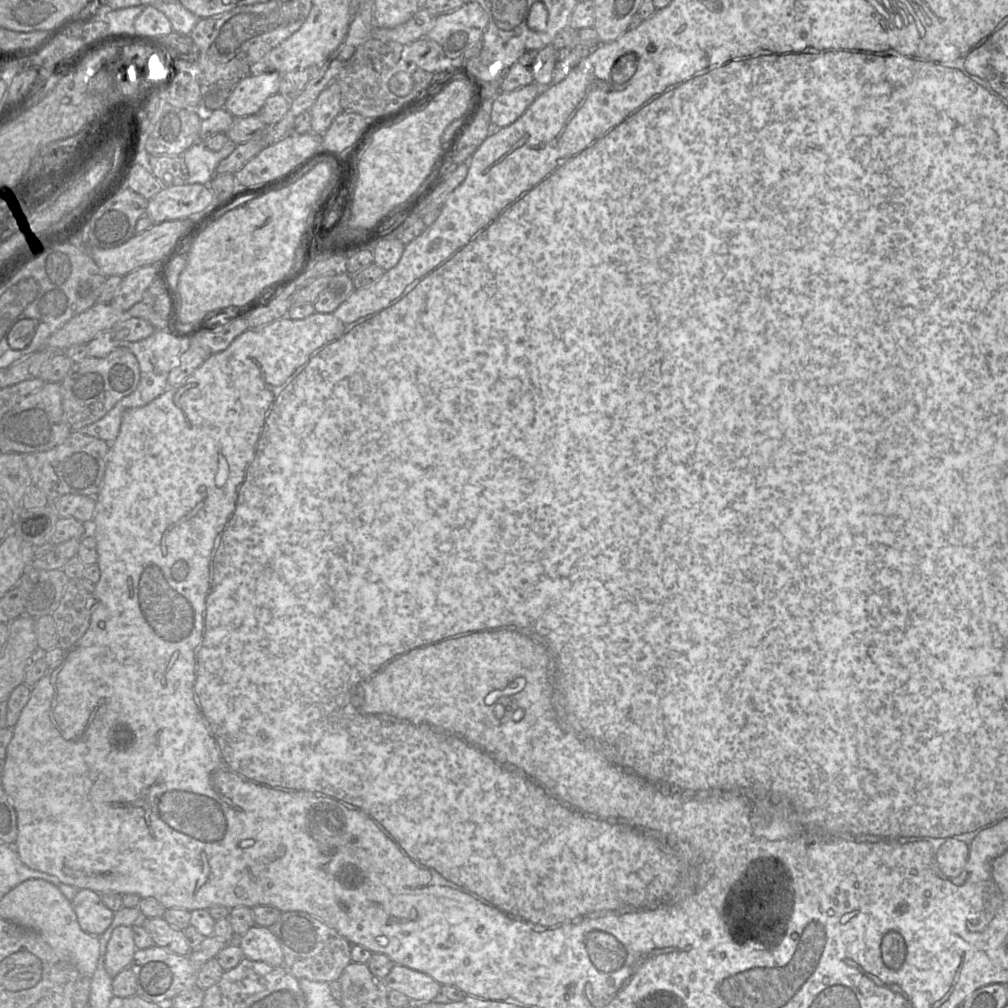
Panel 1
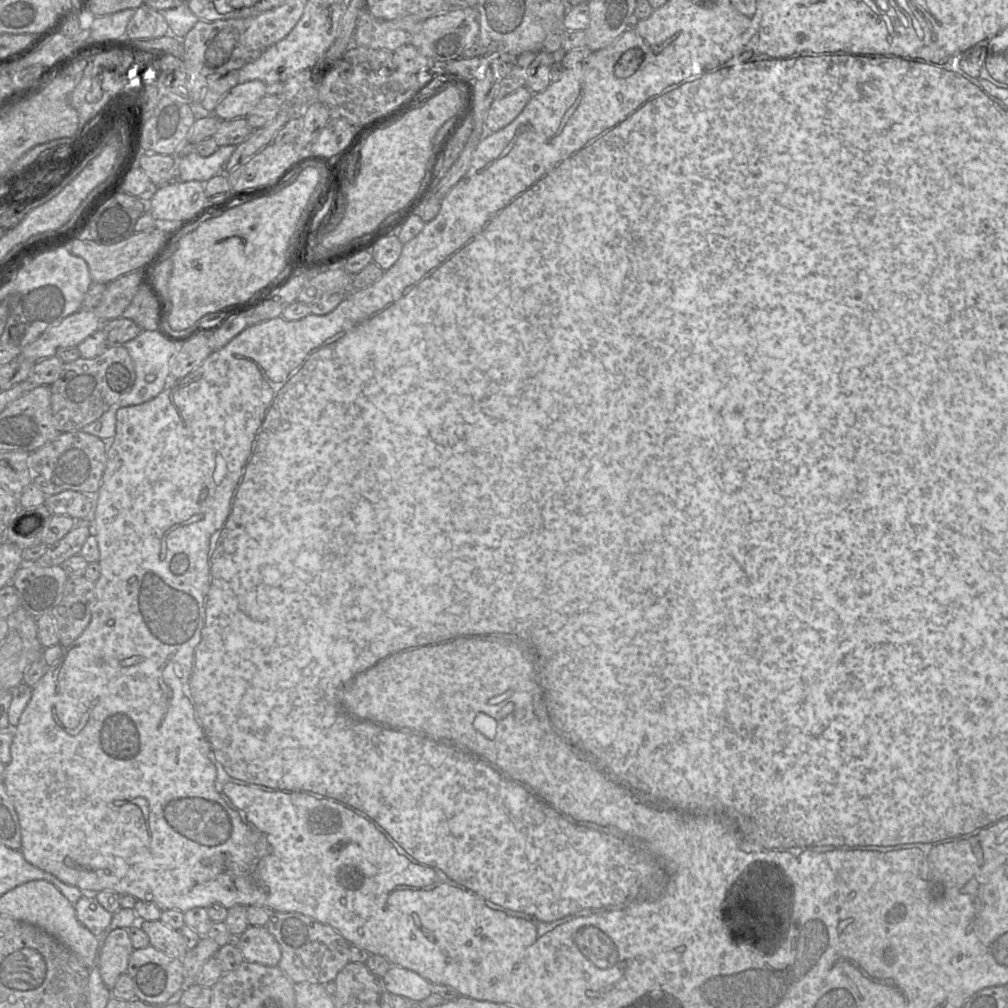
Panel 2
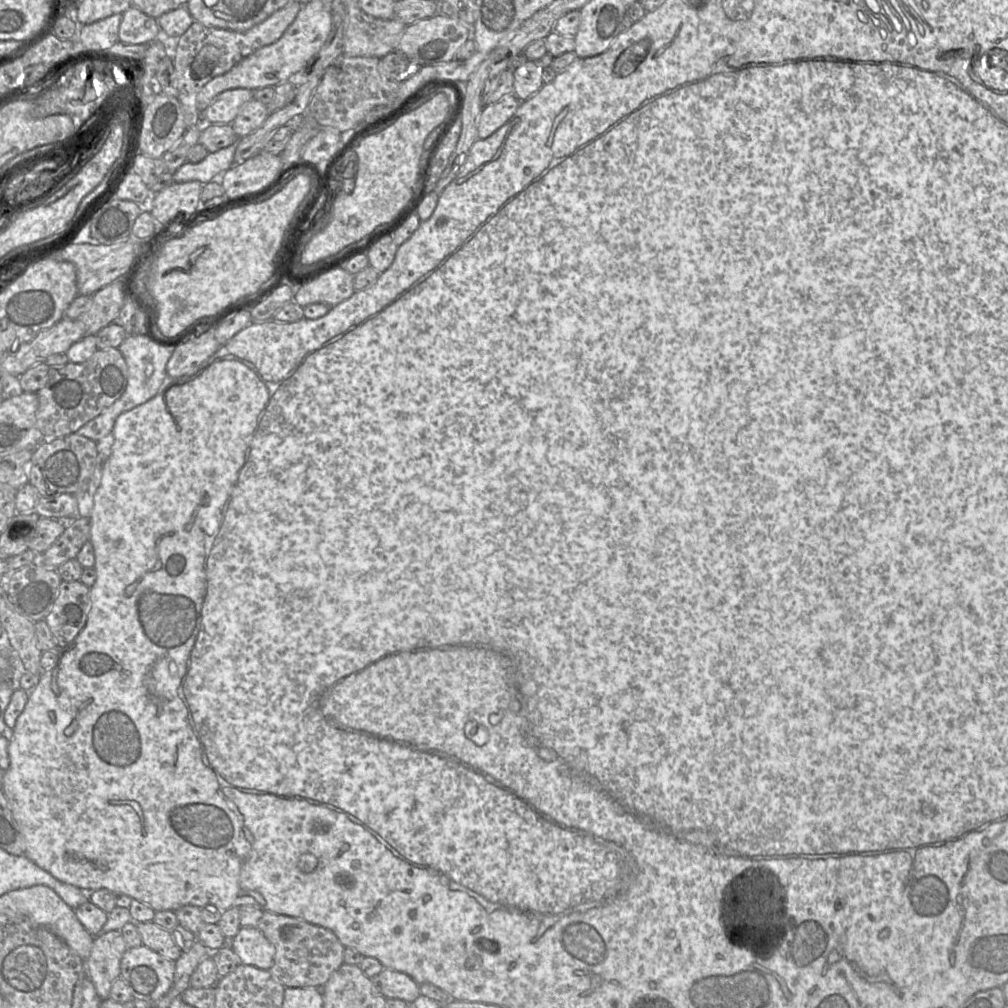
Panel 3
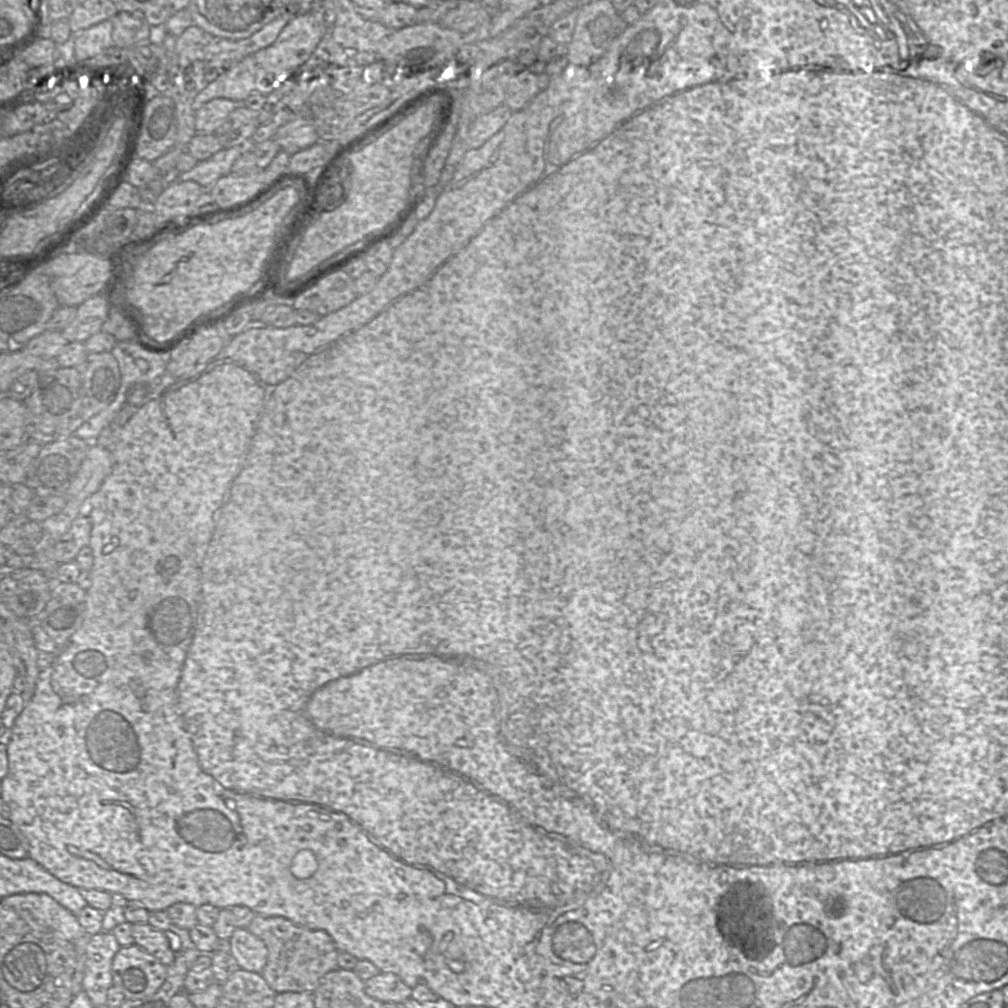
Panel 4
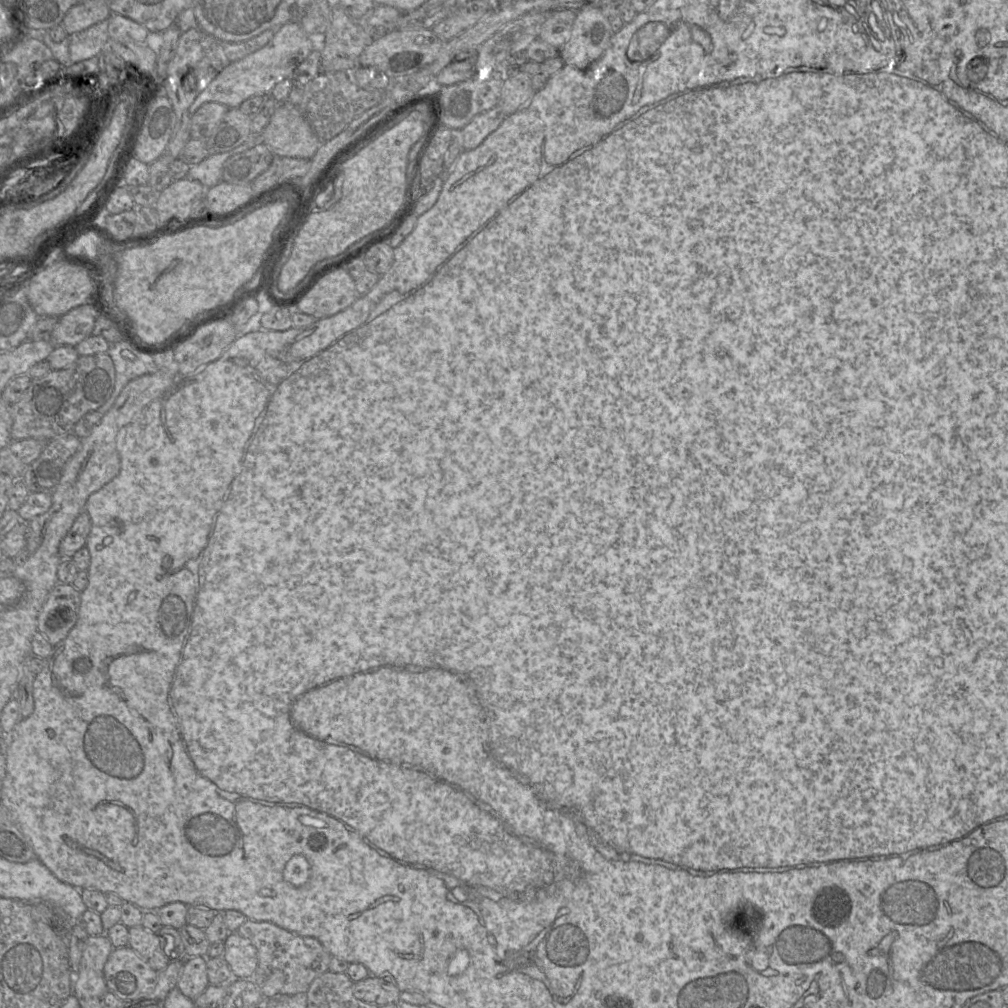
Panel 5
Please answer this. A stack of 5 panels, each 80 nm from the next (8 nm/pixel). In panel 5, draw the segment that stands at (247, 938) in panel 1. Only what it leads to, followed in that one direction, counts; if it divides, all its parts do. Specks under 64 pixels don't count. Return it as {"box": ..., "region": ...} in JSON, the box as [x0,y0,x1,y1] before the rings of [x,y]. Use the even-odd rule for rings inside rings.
{"box":[223,931,258,979],"region":[[[236,931],[228,934],[224,945],[223,957],[232,971],[233,978],[248,979],[258,965],[256,947]]]}

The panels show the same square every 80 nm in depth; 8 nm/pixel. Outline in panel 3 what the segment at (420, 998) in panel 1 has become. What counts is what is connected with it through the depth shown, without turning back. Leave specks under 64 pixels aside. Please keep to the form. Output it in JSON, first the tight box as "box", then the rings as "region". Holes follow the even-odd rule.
{"box":[370,967,420,1003],"region":[[[384,967],[382,972],[370,979],[385,998],[398,998],[412,1003],[420,996],[420,984],[406,973]]]}

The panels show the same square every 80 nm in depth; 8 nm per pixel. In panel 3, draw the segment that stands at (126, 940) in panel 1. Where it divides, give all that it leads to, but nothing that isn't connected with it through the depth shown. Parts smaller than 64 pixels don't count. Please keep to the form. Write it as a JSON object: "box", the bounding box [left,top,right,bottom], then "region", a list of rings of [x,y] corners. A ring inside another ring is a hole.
{"box":[85,930,127,1000],"region":[[[120,930],[100,933],[94,937],[91,953],[85,961],[86,976],[91,979],[102,1000],[110,997],[111,987],[120,977],[120,963],[127,949]]]}

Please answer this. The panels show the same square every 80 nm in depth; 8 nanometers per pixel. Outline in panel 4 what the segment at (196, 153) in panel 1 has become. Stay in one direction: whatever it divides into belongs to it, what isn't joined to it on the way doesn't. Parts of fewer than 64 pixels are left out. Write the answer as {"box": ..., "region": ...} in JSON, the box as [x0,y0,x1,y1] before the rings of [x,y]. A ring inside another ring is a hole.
{"box":[178,145,243,188],"region":[[[243,145],[222,148],[205,160],[198,163],[189,171],[180,173],[178,180],[195,181],[203,188],[209,188],[219,178],[228,175],[234,161],[243,154]]]}

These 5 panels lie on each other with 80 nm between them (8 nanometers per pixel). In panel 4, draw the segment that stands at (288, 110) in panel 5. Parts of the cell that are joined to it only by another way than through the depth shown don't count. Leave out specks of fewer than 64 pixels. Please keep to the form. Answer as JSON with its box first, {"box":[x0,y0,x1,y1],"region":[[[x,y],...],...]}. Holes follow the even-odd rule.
{"box":[272,116,320,155],"region":[[[298,116],[280,126],[272,139],[280,146],[280,150],[293,155],[320,141],[314,125],[304,116]]]}

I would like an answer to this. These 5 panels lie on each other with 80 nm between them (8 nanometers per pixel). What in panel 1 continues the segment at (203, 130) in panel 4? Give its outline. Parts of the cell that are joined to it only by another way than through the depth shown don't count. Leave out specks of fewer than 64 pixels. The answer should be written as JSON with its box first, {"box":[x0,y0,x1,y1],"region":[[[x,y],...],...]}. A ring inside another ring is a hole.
{"box":[223,71,281,117],"region":[[[277,71],[250,73],[236,84],[223,108],[234,117],[256,115],[266,99],[278,93],[281,79]]]}

